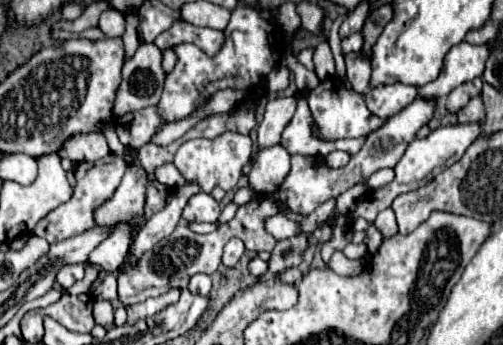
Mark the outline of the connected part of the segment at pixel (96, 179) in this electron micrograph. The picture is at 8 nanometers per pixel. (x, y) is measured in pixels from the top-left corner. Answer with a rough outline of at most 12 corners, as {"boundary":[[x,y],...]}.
{"boundary":[[114,153],[74,169],[72,199],[34,227],[48,243],[94,229],[128,163]]}

